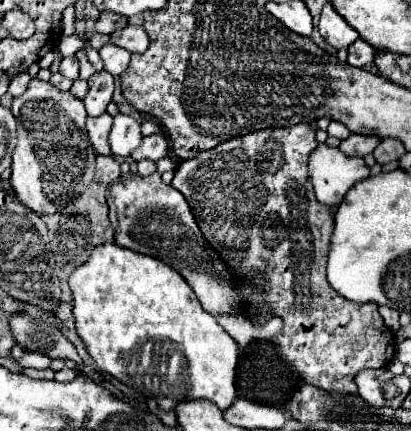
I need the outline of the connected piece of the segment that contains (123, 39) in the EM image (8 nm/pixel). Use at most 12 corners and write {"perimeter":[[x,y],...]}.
{"perimeter":[[127,24],[111,34],[111,42],[145,52],[149,36],[141,26]]}

